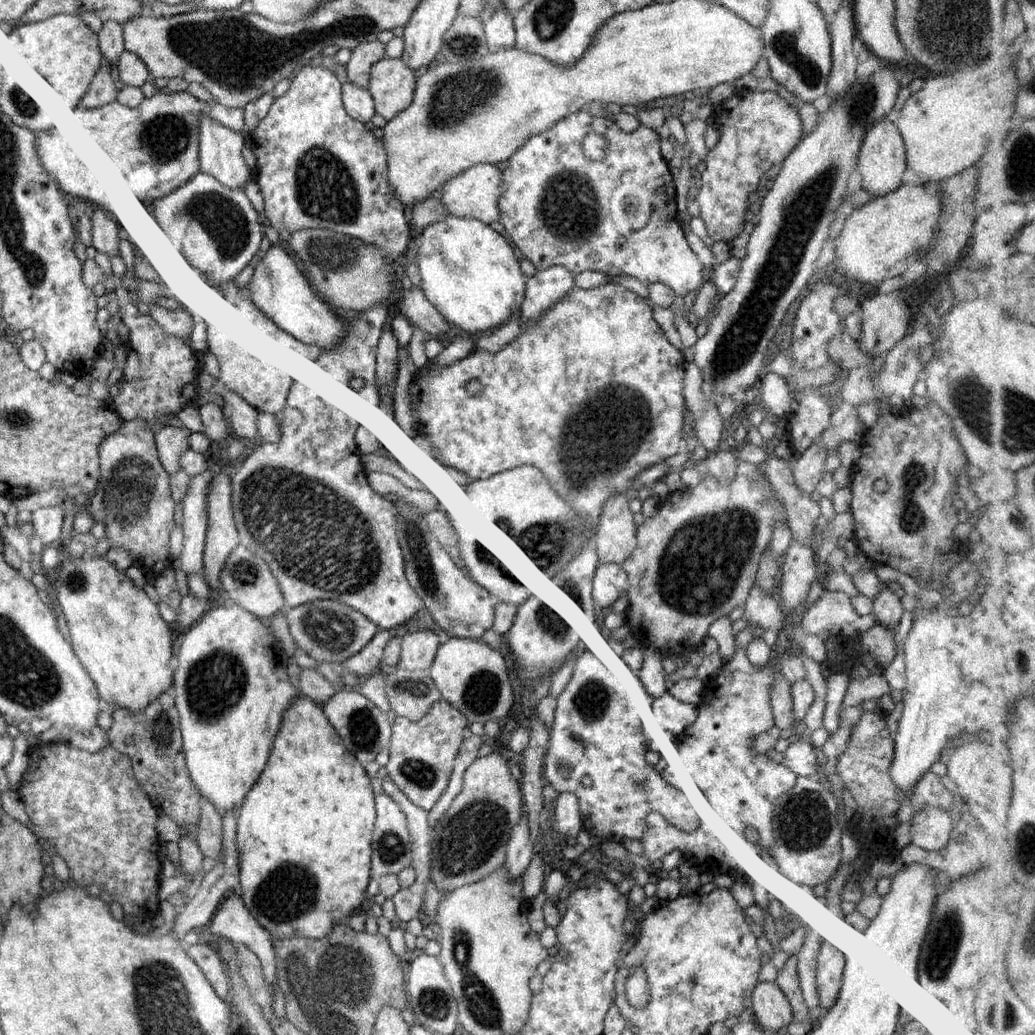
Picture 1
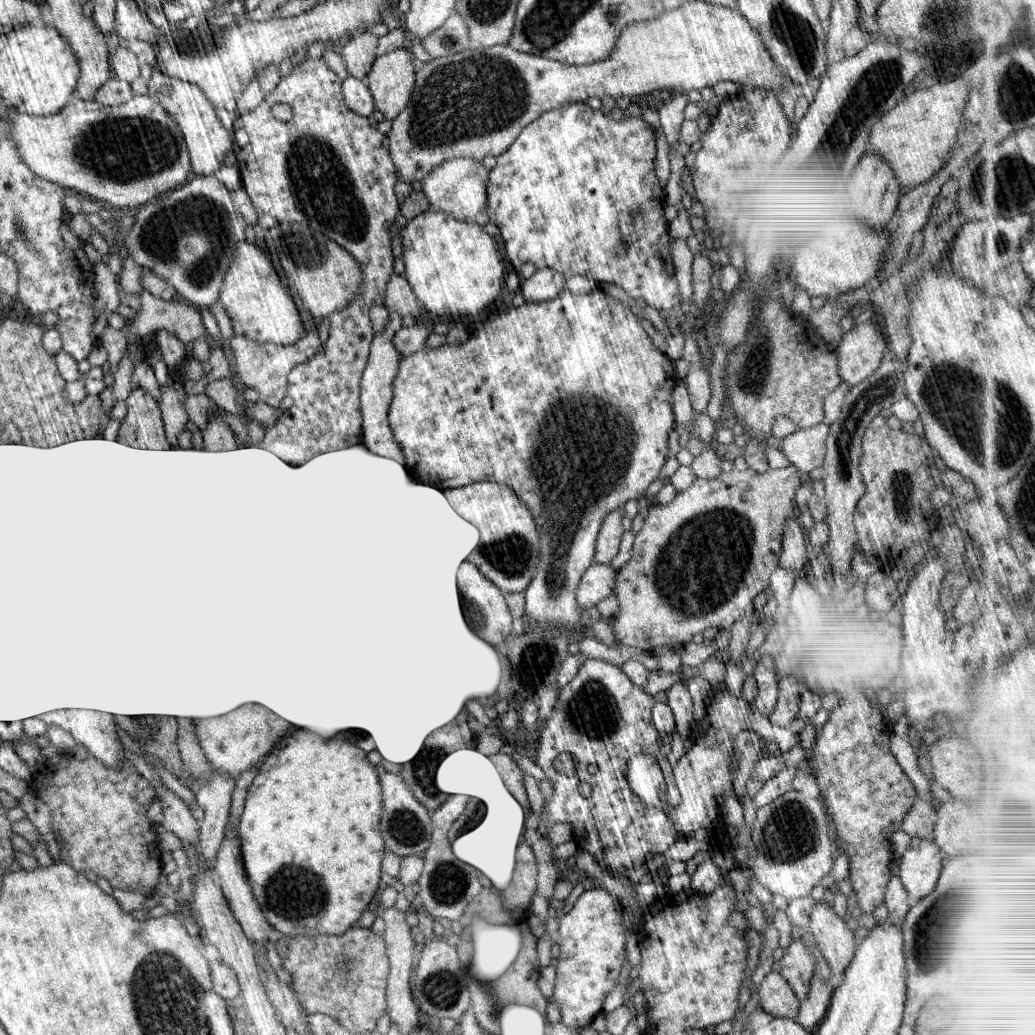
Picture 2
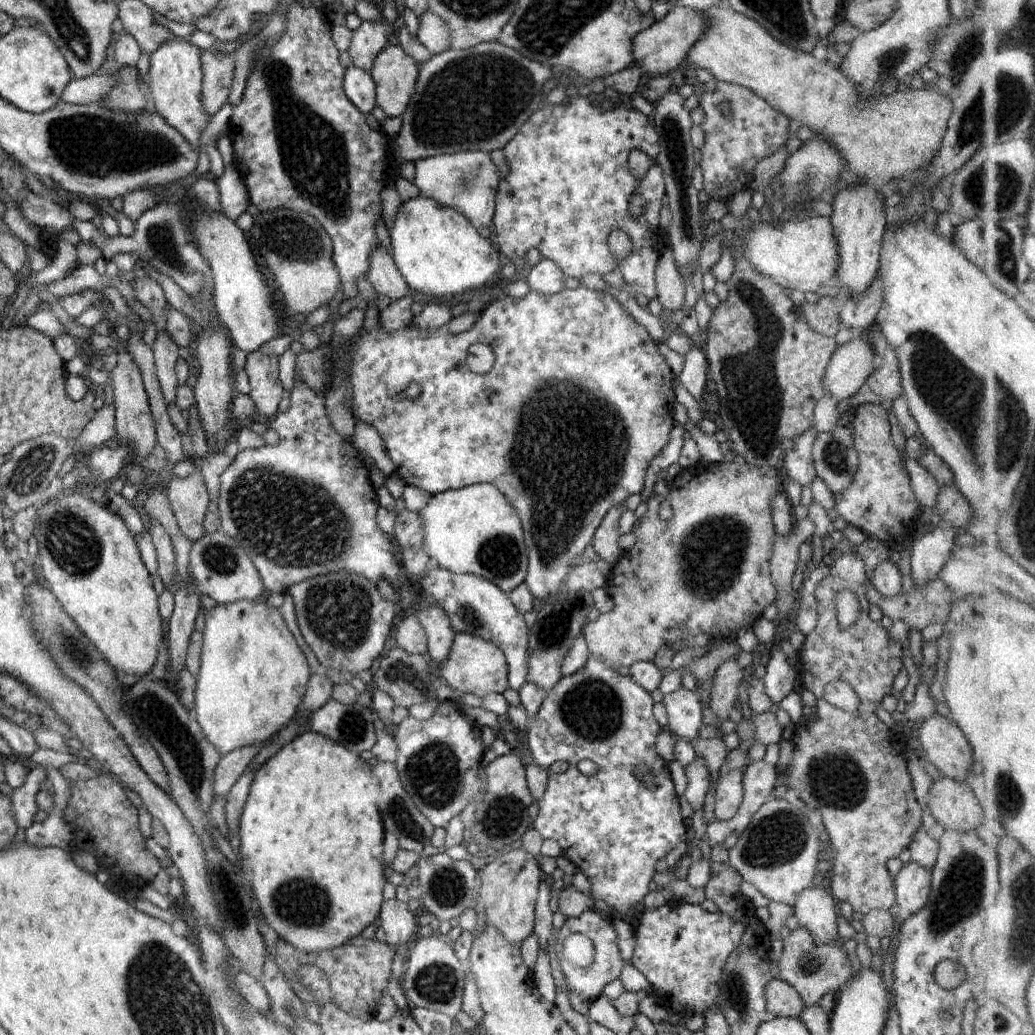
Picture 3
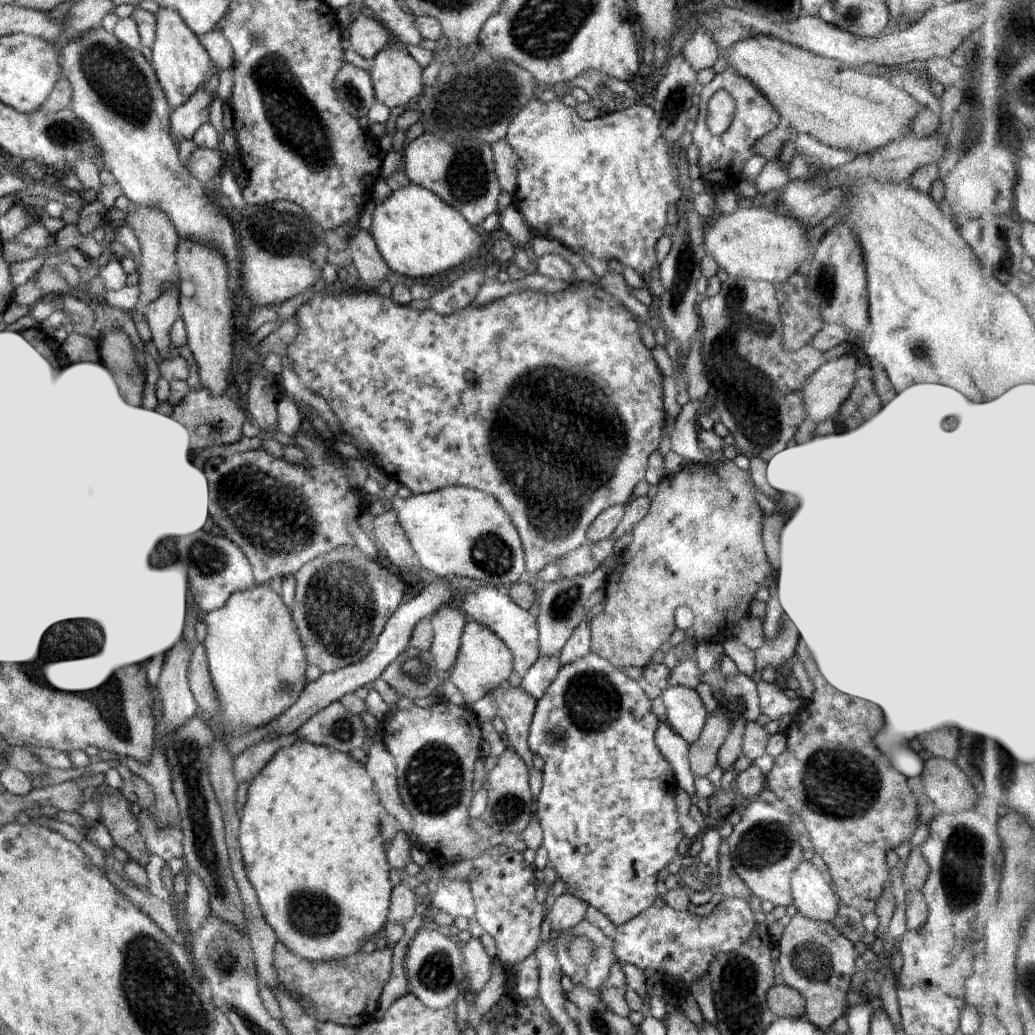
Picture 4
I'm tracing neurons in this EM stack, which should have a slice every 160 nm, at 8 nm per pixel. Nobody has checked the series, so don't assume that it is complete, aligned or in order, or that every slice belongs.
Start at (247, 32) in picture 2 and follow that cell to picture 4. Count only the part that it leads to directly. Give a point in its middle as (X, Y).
(185, 121)

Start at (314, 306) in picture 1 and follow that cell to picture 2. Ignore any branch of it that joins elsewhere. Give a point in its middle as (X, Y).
(252, 294)

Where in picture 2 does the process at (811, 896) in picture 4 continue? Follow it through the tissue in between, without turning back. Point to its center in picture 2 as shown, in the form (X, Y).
(836, 942)

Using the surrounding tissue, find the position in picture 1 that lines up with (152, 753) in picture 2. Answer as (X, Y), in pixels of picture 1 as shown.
(148, 757)

